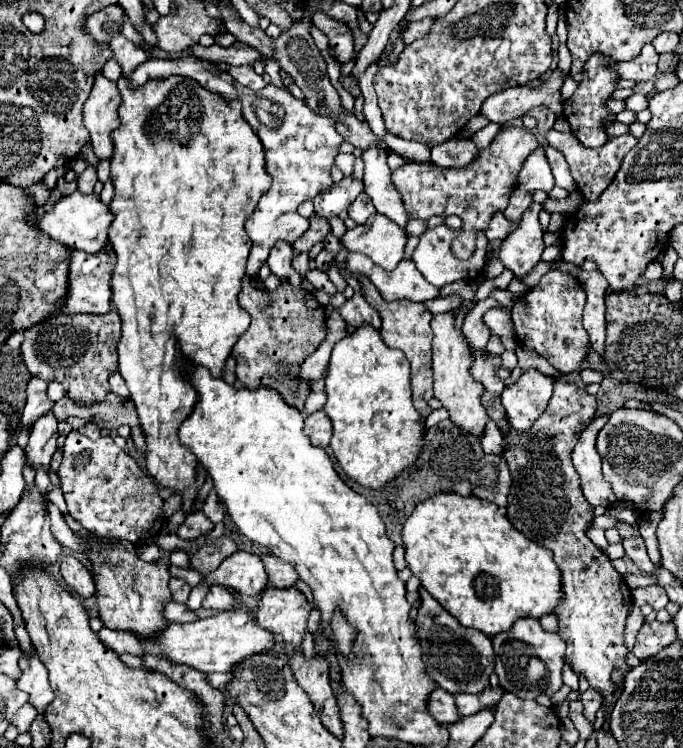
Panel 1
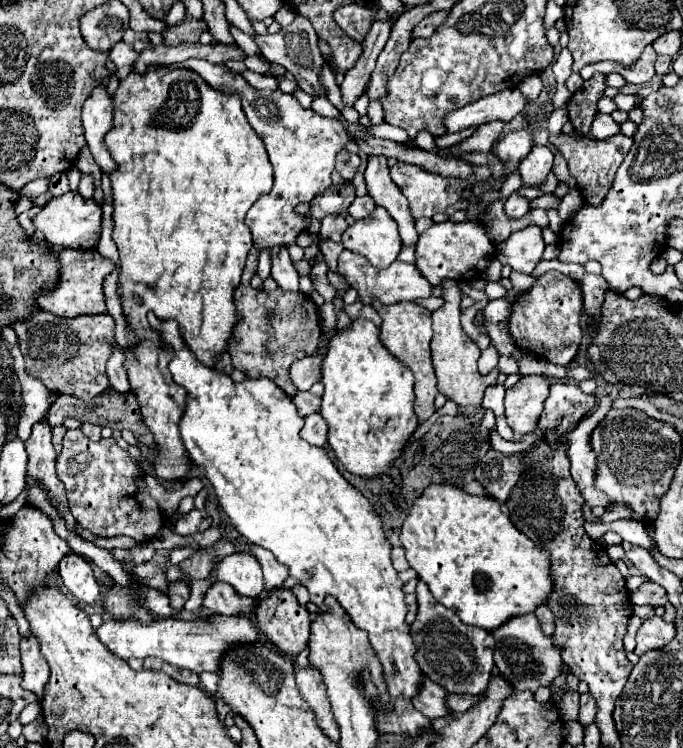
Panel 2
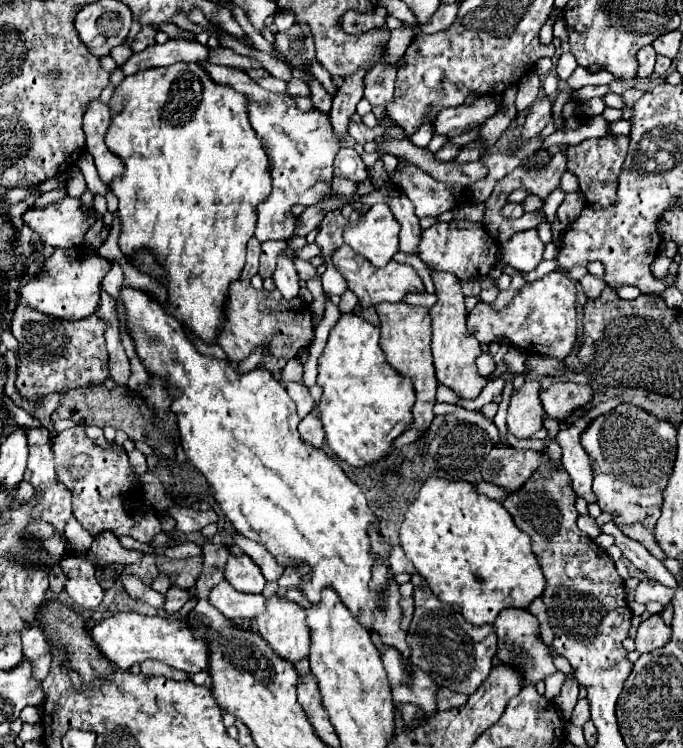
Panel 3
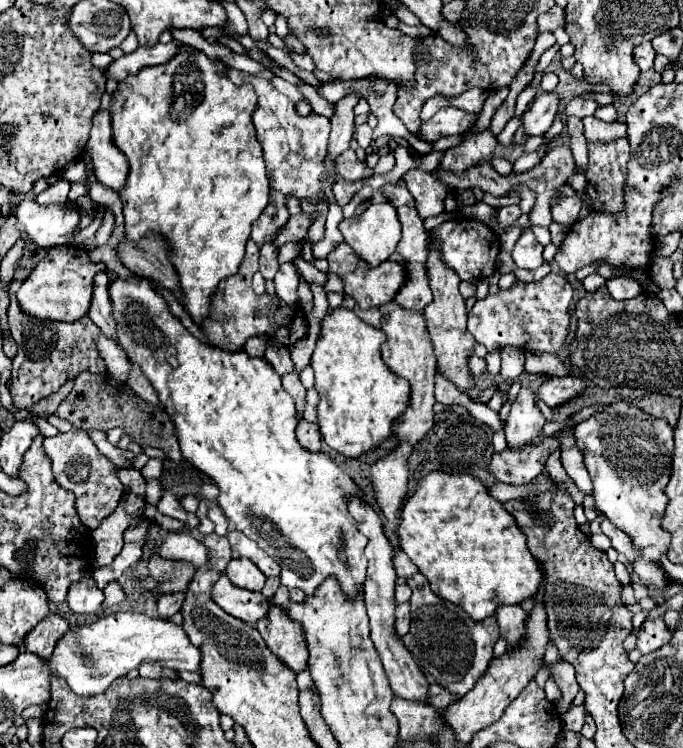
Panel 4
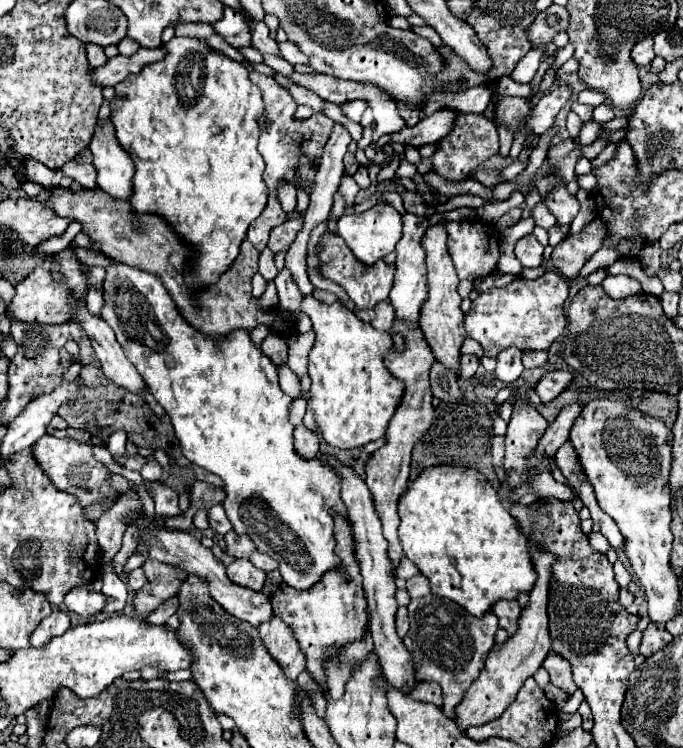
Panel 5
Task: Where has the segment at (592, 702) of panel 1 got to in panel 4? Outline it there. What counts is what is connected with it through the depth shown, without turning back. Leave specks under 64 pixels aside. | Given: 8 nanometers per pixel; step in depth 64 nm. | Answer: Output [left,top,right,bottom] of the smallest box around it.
[562,706,586,732]

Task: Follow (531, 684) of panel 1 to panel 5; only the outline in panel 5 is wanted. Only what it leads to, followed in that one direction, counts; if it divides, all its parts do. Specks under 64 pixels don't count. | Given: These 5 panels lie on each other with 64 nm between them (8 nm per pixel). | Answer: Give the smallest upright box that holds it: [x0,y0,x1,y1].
[492,600,522,634]

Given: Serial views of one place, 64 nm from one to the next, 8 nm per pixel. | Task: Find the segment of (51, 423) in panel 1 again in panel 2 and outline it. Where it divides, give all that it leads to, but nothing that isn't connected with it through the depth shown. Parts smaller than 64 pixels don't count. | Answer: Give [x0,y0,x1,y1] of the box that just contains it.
[26,422,70,516]

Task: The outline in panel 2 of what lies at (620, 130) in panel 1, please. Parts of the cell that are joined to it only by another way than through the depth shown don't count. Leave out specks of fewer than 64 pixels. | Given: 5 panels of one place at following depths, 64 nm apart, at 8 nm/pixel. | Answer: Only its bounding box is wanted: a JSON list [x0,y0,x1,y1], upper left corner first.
[590,114,620,138]

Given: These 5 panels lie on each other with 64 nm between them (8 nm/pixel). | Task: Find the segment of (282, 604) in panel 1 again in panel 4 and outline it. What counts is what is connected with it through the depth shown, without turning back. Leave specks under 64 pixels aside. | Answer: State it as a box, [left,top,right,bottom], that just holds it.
[258,606,308,674]

